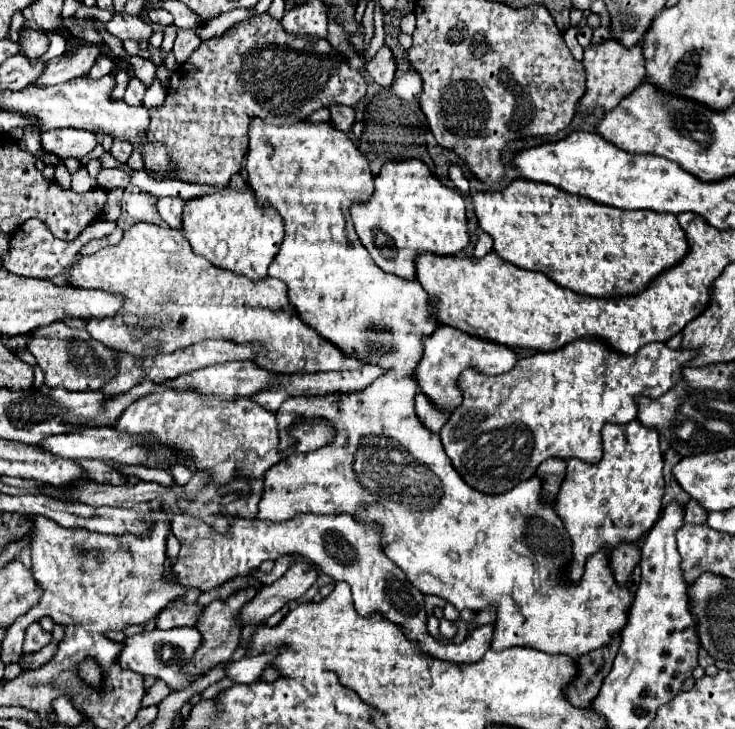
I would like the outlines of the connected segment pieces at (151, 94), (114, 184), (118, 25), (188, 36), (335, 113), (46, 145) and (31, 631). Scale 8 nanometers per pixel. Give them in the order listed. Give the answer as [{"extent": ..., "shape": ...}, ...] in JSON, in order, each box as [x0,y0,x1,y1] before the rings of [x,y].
[{"extent":[142,80,166,108],"shape":[[[154,80],[154,84],[152,84],[152,86],[146,90],[146,96],[144,96],[144,102],[142,102],[142,106],[144,106],[144,108],[162,106],[162,102],[164,102],[164,96],[166,96],[166,90],[162,90],[160,82],[158,82],[158,80]]]},{"extent":[96,168,130,190],"shape":[[[112,168],[112,170],[100,170],[100,174],[96,176],[98,186],[102,190],[112,190],[112,188],[126,188],[130,184],[130,176],[120,170],[120,168]]]},{"extent":[104,14,152,42],"shape":[[[114,14],[110,22],[104,24],[104,28],[120,38],[120,40],[136,40],[136,42],[142,42],[142,40],[148,40],[152,36],[152,26],[148,22],[144,22],[140,16],[130,16],[130,14]]]},{"extent":[174,30,200,66],"shape":[[[178,30],[178,36],[176,36],[176,42],[174,42],[174,56],[176,56],[176,62],[178,66],[182,66],[182,62],[186,62],[190,58],[190,54],[200,46],[200,38],[198,34],[194,34],[192,30]]]},{"extent":[330,106,354,132],"shape":[[[332,106],[330,110],[330,124],[336,126],[340,132],[350,132],[354,124],[354,110],[348,106]]]},{"extent":[40,128,96,160],"shape":[[[76,128],[48,130],[48,132],[40,132],[40,144],[44,152],[50,152],[60,160],[66,158],[82,160],[96,146],[96,134]]]},{"extent":[24,622,50,652],"shape":[[[34,622],[34,624],[30,624],[28,630],[26,630],[24,652],[38,652],[38,650],[44,648],[48,642],[50,642],[50,634],[44,632],[38,622]]]}]

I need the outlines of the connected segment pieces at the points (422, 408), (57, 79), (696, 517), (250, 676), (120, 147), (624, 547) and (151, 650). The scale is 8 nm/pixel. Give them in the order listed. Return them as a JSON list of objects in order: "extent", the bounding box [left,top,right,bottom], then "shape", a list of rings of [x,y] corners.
[{"extent":[416,392,448,432],"shape":[[[422,392],[416,394],[416,414],[422,424],[432,432],[440,432],[440,428],[448,420],[448,412],[442,412],[434,404],[430,404],[430,400]]]},{"extent":[34,44,106,86],"shape":[[[82,44],[72,56],[58,56],[48,60],[44,64],[44,74],[40,74],[34,86],[54,86],[54,84],[68,82],[72,78],[88,74],[100,52],[106,52],[106,48]]]},{"extent":[684,500,706,524],"shape":[[[690,500],[686,506],[684,506],[684,522],[686,524],[702,524],[706,520],[706,510],[702,506],[698,506],[698,502]]]},{"extent":[226,652,276,684],"shape":[[[268,652],[268,654],[258,654],[258,656],[246,656],[238,662],[232,662],[226,666],[228,678],[238,684],[252,684],[260,678],[262,670],[270,666],[274,658],[276,658],[276,652]]]},{"extent":[110,142,132,164],"shape":[[[114,142],[114,144],[112,144],[110,154],[112,154],[118,162],[126,164],[126,162],[128,162],[128,158],[130,158],[130,154],[132,154],[132,146],[130,146],[128,142]]]},{"extent":[608,544,640,586],"shape":[[[620,544],[618,548],[612,550],[608,562],[616,582],[620,586],[626,586],[634,566],[640,562],[640,548],[636,544]]]},{"extent":[118,626,202,690],"shape":[[[182,626],[182,628],[170,628],[170,630],[158,630],[158,628],[144,630],[142,634],[124,638],[124,648],[118,658],[118,664],[122,668],[130,668],[142,676],[160,678],[170,686],[170,690],[184,690],[196,678],[180,674],[180,668],[194,656],[200,642],[202,642],[202,636],[194,626]]]}]

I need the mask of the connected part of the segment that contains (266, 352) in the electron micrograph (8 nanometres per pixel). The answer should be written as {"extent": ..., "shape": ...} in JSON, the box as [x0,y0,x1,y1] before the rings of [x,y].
{"extent":[66,222,362,374],"shape":[[[138,222],[132,228],[124,230],[124,236],[118,244],[106,246],[100,252],[74,262],[74,266],[66,274],[66,284],[76,288],[98,288],[104,292],[120,294],[124,298],[124,304],[118,314],[106,320],[86,320],[86,330],[94,340],[102,342],[106,348],[134,354],[134,358],[154,358],[156,354],[170,354],[174,350],[192,346],[208,338],[222,338],[232,340],[236,344],[260,344],[260,350],[254,358],[256,366],[280,374],[354,370],[362,366],[356,358],[340,354],[338,348],[322,340],[310,326],[306,326],[298,318],[298,314],[288,306],[284,282],[276,278],[250,282],[240,274],[216,268],[190,250],[190,244],[180,230]]]}

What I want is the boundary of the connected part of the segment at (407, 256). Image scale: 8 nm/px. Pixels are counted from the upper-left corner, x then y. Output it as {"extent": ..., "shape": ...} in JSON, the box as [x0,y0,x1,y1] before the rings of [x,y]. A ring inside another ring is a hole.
{"extent":[352,160,470,280],"shape":[[[420,160],[388,162],[376,176],[376,190],[370,202],[352,206],[352,220],[372,260],[384,272],[404,280],[416,280],[414,260],[418,254],[454,256],[470,244],[462,196],[444,186]]]}

